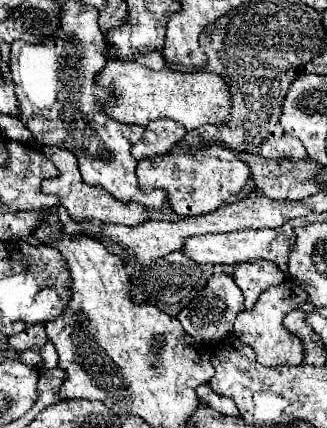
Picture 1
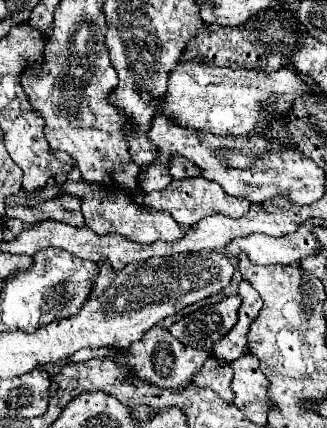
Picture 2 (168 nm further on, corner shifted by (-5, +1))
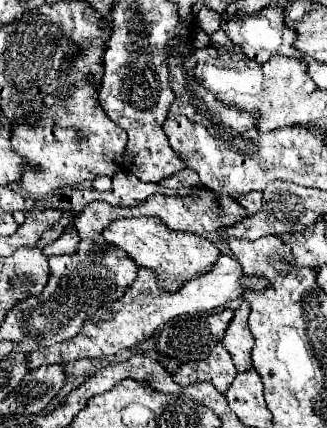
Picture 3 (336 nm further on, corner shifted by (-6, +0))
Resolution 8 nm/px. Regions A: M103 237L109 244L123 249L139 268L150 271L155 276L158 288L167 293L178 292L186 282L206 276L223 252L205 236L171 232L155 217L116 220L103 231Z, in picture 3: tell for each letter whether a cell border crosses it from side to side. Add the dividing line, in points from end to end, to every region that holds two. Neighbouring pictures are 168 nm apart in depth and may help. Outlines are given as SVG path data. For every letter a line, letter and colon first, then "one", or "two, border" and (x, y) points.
A: one

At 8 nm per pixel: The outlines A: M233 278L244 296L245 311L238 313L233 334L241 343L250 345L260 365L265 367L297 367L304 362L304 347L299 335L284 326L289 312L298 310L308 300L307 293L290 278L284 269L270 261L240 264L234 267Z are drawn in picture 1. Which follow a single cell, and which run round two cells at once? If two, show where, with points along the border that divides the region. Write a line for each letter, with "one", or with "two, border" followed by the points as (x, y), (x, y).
A: two, border (286, 273), (278, 284), (268, 286), (258, 296), (253, 306), (245, 310)

